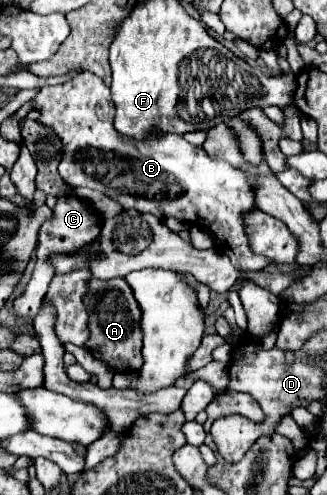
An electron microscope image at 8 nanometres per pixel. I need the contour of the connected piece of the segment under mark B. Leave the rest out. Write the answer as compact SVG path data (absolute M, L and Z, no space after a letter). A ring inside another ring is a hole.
M81 72L65 86L47 86L33 98L41 110L39 122L51 126L63 140L61 178L73 186L87 186L117 200L123 210L135 208L161 220L173 216L187 224L205 228L217 240L217 248L227 254L235 268L265 270L273 266L269 258L253 254L245 234L245 214L253 212L255 192L247 174L225 160L213 160L201 146L189 144L179 134L153 134L139 142L113 128L115 106L109 88L101 78Z

